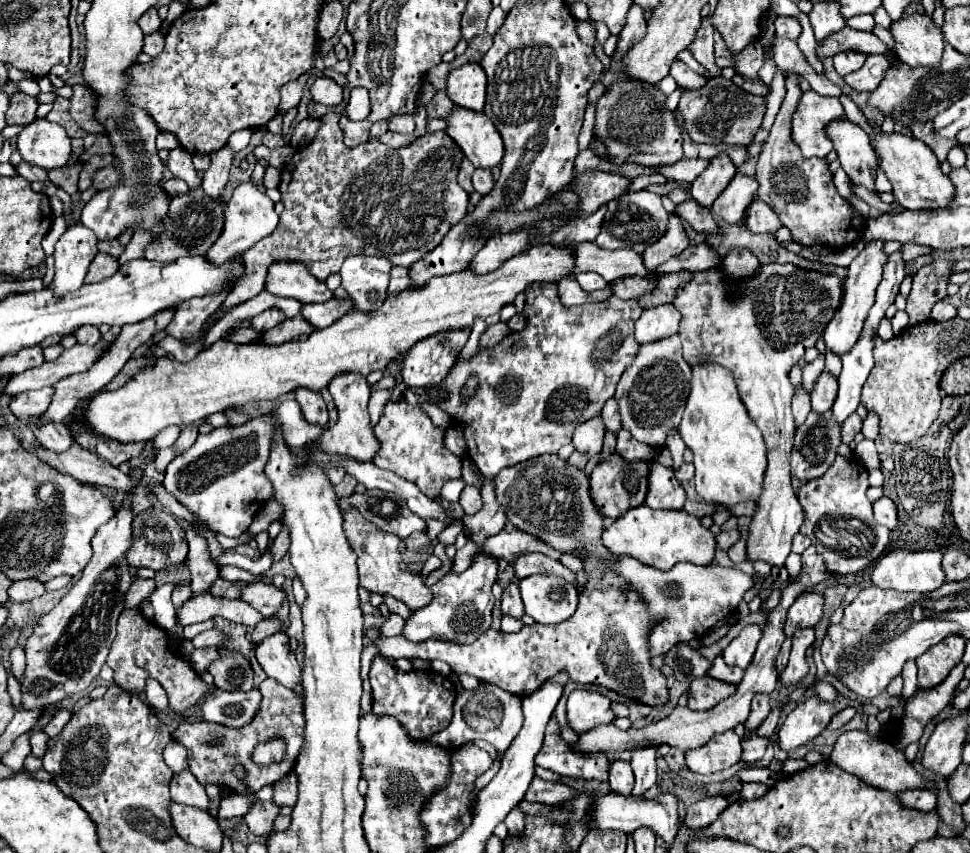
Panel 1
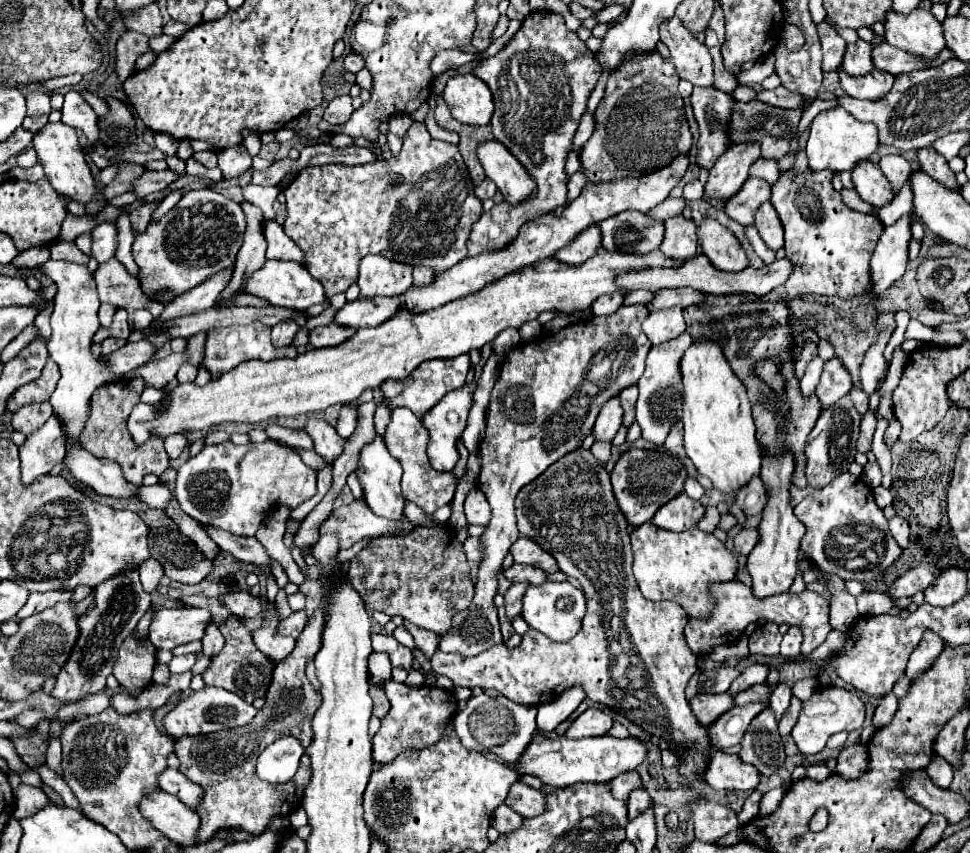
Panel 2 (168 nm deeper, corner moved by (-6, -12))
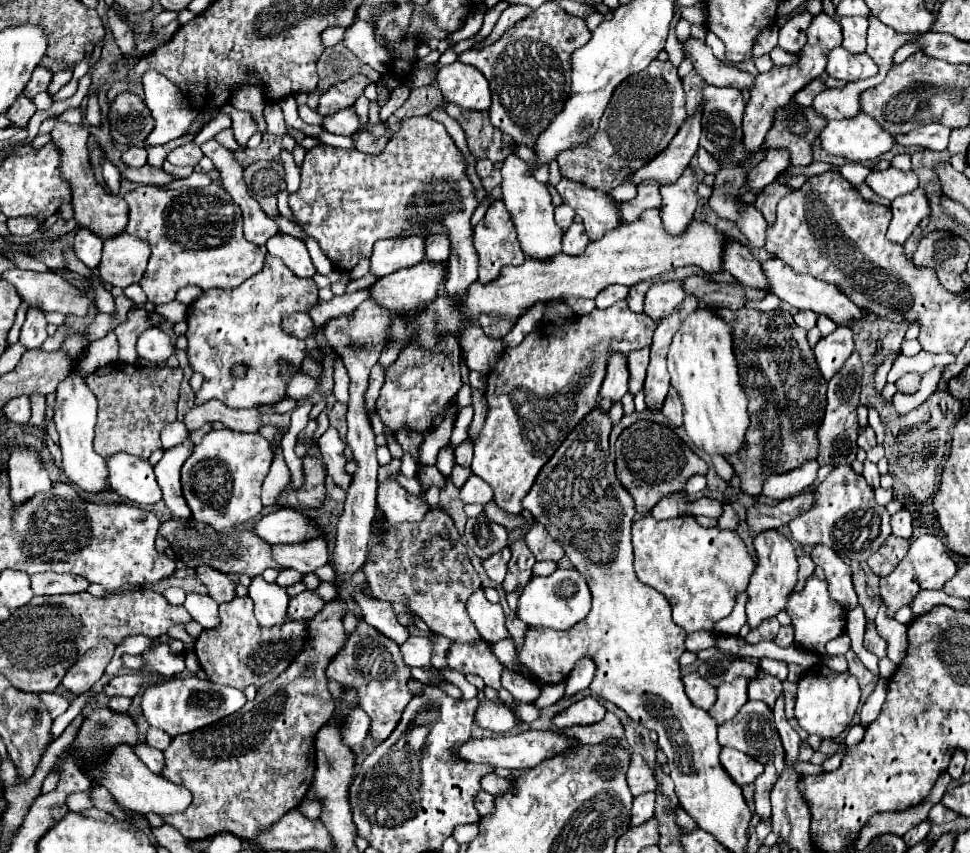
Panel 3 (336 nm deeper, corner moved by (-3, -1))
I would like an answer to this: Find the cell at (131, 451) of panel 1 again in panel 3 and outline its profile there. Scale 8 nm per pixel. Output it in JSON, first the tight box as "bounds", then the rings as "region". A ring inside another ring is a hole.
{"bounds":[88,362,182,460],"region":[[[110,362],[88,376],[88,386],[98,398],[98,422],[94,446],[100,456],[128,452],[148,460],[154,450],[160,450],[160,432],[176,420],[178,388],[182,382],[180,368],[146,368],[140,364]]]}

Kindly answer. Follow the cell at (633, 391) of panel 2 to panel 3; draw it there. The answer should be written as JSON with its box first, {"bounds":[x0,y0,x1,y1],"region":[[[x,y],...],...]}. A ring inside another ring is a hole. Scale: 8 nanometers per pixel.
{"bounds":[628,350,650,396],"region":[[[636,350],[628,354],[628,370],[630,370],[630,380],[628,380],[628,392],[636,396],[642,390],[644,378],[646,378],[646,366],[648,366],[648,354],[650,350]]]}

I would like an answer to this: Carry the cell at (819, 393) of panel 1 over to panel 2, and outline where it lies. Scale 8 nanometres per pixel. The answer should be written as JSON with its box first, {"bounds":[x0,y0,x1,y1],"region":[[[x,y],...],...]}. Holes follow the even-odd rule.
{"bounds":[815,357,853,407],"region":[[[833,357],[825,363],[815,393],[821,401],[821,405],[829,407],[837,399],[841,399],[845,393],[849,393],[851,387],[853,387],[853,381],[851,381],[849,371],[845,369],[845,365],[841,363],[839,357]]]}

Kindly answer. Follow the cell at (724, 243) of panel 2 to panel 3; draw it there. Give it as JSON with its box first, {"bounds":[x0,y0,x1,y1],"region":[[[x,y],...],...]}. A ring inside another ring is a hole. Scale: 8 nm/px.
{"bounds":[722,240,770,290],"region":[[[738,240],[730,242],[730,246],[726,246],[722,268],[726,272],[730,272],[734,278],[738,278],[746,286],[770,290],[768,282],[766,282],[766,278],[764,278],[764,274],[760,270],[760,262]]]}

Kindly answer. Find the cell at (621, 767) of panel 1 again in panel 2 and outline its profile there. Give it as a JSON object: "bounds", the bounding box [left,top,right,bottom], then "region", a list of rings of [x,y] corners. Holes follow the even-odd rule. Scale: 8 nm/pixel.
{"bounds":[629,789,651,819],"region":[[[635,789],[633,793],[631,793],[631,797],[629,797],[629,819],[633,819],[633,817],[637,817],[637,815],[641,815],[643,811],[647,811],[649,807],[651,807],[651,797],[649,797],[649,793],[645,791],[645,789]]]}

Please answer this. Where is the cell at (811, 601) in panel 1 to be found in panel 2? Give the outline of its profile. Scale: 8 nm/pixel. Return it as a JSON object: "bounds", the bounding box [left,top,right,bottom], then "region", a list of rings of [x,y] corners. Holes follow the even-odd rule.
{"bounds":[781,627,801,657],"region":[[[789,627],[789,631],[783,635],[781,641],[781,655],[783,657],[797,657],[799,655],[799,647],[801,647],[801,629],[797,627]]]}

